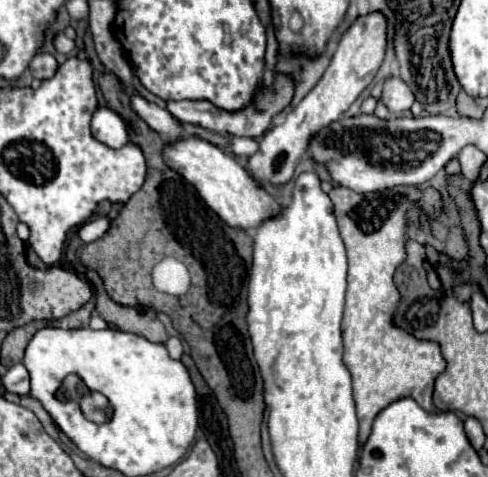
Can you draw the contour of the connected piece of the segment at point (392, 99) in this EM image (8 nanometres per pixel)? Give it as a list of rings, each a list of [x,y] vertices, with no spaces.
[[[389,77],[383,83],[383,91],[381,91],[381,101],[385,103],[385,107],[391,113],[405,113],[409,111],[409,107],[415,101],[415,95],[411,93],[411,89],[407,89],[407,85],[403,85],[403,81],[399,77]]]

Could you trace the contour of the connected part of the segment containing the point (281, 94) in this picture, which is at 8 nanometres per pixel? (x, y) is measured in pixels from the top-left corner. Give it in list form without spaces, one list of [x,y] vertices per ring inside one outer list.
[[[273,73],[273,79],[267,85],[261,85],[257,87],[251,103],[239,111],[225,111],[225,109],[219,109],[215,107],[213,103],[201,99],[201,101],[169,101],[167,103],[167,111],[177,117],[179,121],[185,121],[185,123],[195,123],[195,125],[201,125],[205,129],[211,129],[215,133],[231,133],[235,137],[261,137],[269,125],[271,125],[271,119],[281,113],[285,107],[291,105],[291,99],[295,95],[295,79],[287,73]]]

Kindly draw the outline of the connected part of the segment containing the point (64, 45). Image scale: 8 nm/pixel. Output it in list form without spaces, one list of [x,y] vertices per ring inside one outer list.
[[[57,33],[55,47],[57,47],[59,53],[71,53],[75,49],[75,41],[69,39],[69,37],[65,37],[65,33]]]

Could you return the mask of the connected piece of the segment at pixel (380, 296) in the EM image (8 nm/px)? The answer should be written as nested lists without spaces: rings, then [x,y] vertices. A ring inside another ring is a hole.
[[[333,187],[329,193],[335,205],[335,217],[341,239],[347,249],[349,273],[347,273],[347,301],[341,323],[343,331],[343,363],[353,379],[353,399],[357,403],[359,419],[359,445],[365,445],[371,435],[371,425],[379,411],[401,397],[411,397],[425,411],[433,411],[433,383],[445,369],[439,345],[431,341],[419,341],[403,329],[391,325],[391,309],[399,301],[399,293],[393,285],[393,273],[403,261],[405,235],[405,209],[417,199],[423,199],[423,209],[441,209],[441,199],[435,189],[417,191],[415,187],[393,187],[381,193],[359,195],[347,187]]]

